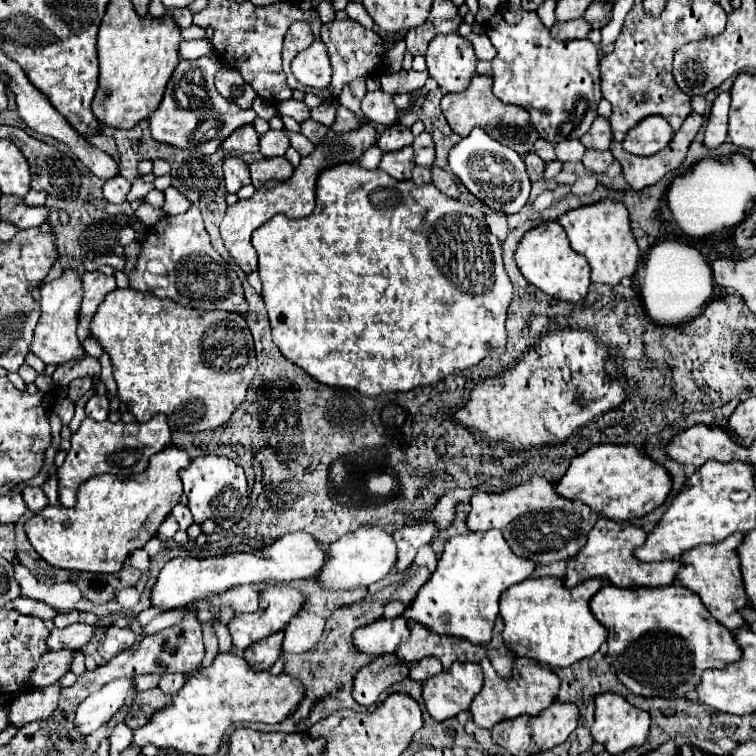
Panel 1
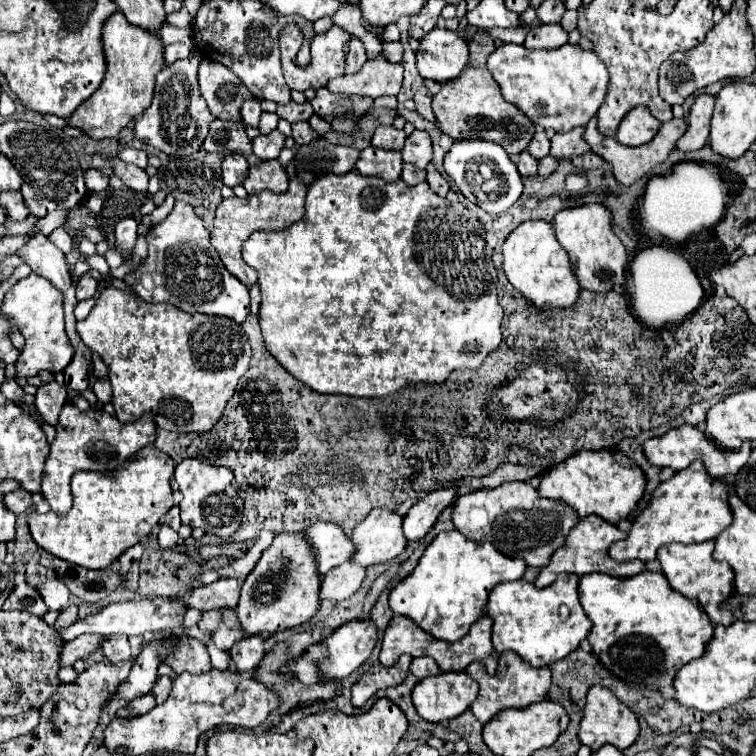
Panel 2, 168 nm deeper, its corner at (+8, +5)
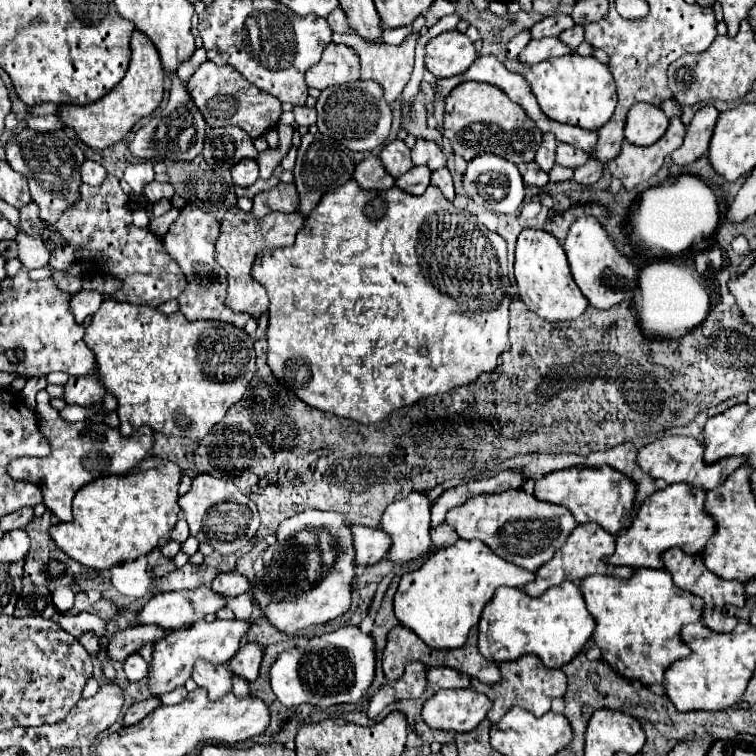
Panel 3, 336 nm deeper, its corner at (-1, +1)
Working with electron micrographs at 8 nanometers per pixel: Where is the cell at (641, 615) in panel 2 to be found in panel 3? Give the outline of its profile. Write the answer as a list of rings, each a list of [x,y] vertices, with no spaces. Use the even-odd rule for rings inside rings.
[[[637,569],[631,579],[617,579],[609,575],[591,575],[579,583],[589,613],[595,617],[597,627],[593,641],[601,649],[603,661],[607,661],[621,677],[641,681],[643,685],[663,685],[665,671],[675,661],[689,657],[691,649],[681,639],[681,629],[687,623],[697,623],[703,617],[703,601],[693,593],[687,593],[673,585],[667,569]]]

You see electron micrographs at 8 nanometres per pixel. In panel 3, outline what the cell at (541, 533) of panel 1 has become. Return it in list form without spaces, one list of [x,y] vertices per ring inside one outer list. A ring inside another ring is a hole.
[[[509,489],[499,495],[471,497],[471,501],[451,509],[445,521],[455,527],[461,539],[479,539],[505,561],[511,561],[533,573],[551,561],[555,551],[563,547],[571,531],[577,527],[569,509],[543,503],[523,489]]]

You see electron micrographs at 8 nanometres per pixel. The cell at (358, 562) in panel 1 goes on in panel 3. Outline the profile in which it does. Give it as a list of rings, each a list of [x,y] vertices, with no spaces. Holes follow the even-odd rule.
[[[411,493],[409,497],[391,503],[379,523],[379,529],[387,531],[391,537],[391,547],[387,551],[387,561],[393,563],[407,563],[411,559],[421,557],[429,551],[431,539],[429,539],[429,523],[431,523],[431,499],[425,493]]]

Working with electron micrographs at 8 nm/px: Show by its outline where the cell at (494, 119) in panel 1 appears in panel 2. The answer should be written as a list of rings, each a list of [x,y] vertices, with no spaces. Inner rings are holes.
[[[468,67],[456,79],[446,81],[440,93],[434,95],[432,109],[440,123],[440,131],[450,135],[454,141],[492,141],[502,145],[508,155],[518,155],[528,149],[534,137],[534,123],[516,105],[510,105],[510,101],[504,99],[502,91],[498,89],[498,83],[494,81],[494,77],[490,77],[490,71],[486,67]]]

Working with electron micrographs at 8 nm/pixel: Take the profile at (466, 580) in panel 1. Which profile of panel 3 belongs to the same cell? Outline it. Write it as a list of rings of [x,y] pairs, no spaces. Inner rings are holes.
[[[457,539],[449,547],[433,553],[421,569],[405,573],[395,593],[395,615],[403,627],[409,627],[433,649],[459,649],[465,645],[469,629],[479,623],[483,607],[501,585],[523,587],[535,579],[535,573],[519,569],[495,557],[483,541]]]

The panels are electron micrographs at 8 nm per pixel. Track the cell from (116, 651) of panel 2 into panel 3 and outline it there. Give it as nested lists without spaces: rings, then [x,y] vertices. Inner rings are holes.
[[[133,653],[131,657],[127,657],[127,661],[123,663],[123,669],[129,681],[139,681],[147,677],[147,661],[139,653]]]

